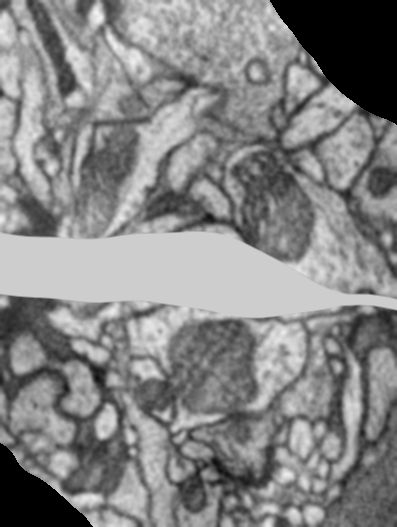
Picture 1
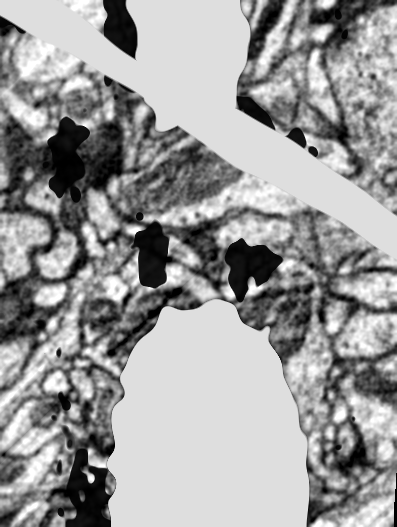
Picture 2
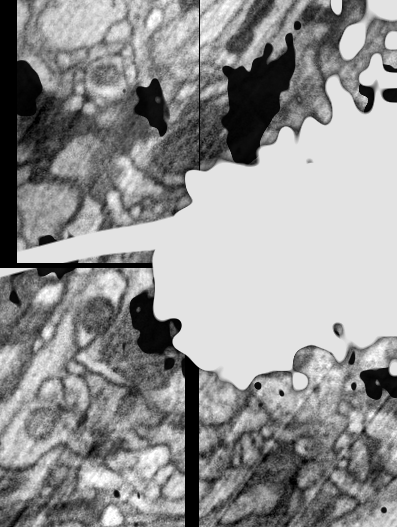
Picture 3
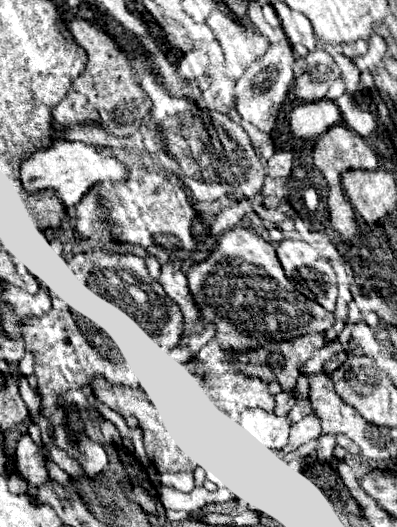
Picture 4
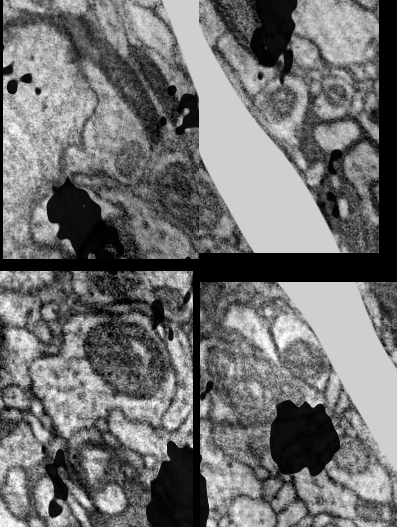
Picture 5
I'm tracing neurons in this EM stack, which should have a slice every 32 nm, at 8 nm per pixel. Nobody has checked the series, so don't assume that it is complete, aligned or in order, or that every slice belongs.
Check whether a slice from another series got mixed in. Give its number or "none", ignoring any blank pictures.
none

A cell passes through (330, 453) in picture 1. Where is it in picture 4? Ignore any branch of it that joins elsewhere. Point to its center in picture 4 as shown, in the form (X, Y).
(182, 482)

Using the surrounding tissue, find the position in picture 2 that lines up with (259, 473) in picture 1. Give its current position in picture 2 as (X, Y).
(107, 444)

